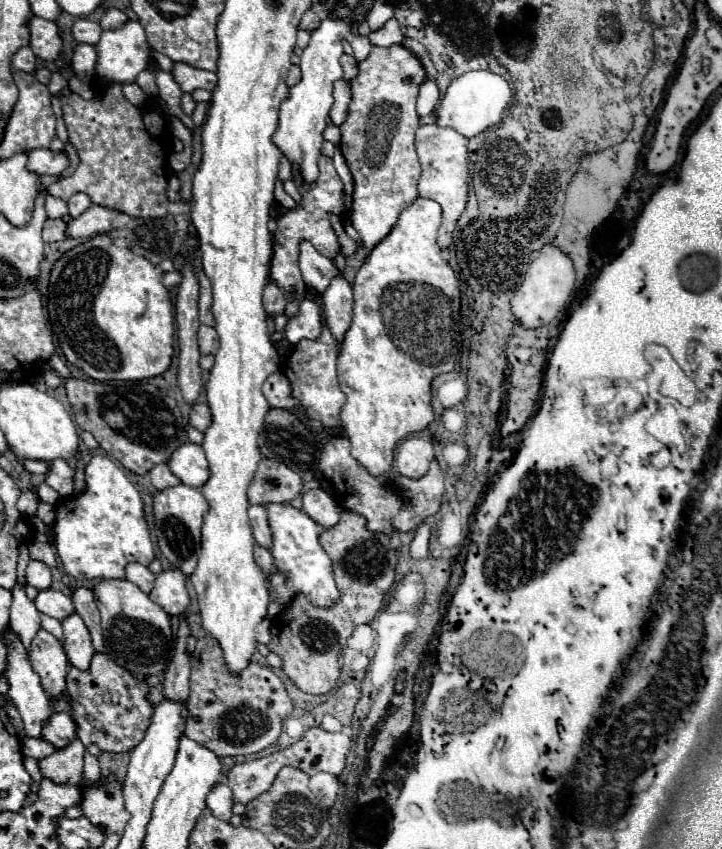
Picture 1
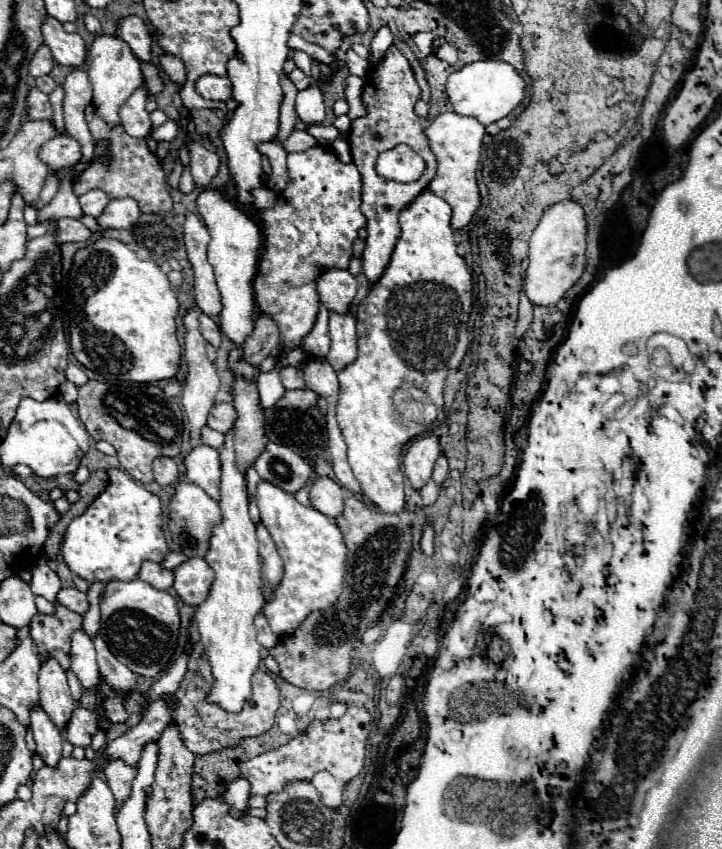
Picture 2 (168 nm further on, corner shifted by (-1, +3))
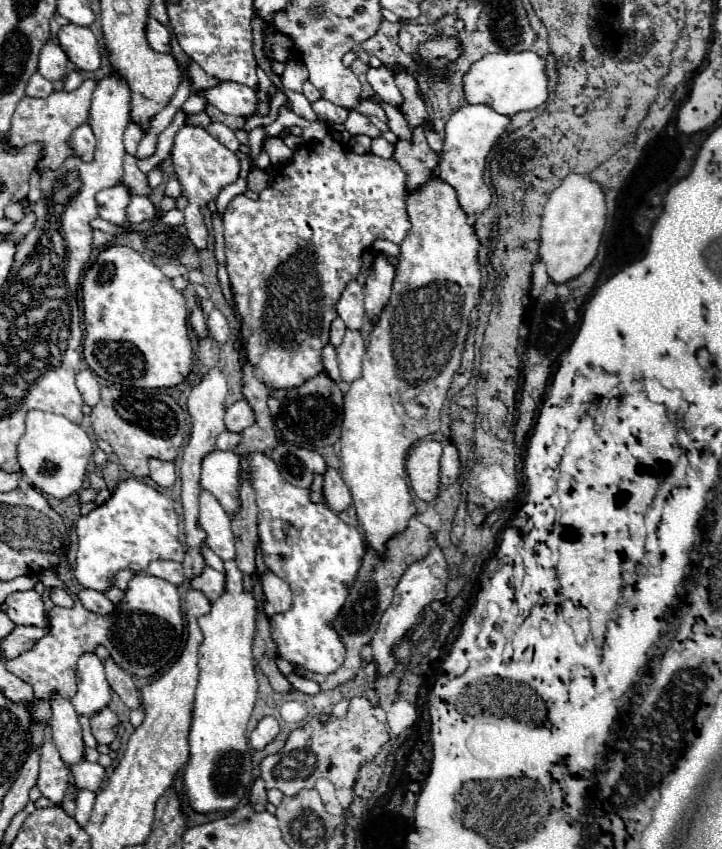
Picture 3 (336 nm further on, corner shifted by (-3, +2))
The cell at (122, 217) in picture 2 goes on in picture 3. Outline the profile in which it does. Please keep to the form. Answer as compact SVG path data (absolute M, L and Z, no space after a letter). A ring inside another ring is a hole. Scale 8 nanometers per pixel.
M132 196L132 202L130 202L126 214L132 224L140 224L144 220L152 220L156 216L156 208L148 196Z

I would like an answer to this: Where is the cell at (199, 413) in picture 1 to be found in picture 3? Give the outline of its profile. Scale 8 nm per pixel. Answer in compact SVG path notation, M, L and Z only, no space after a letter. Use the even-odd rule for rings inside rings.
M238 400L238 402L234 402L226 410L226 418L224 420L226 420L226 430L230 430L230 432L242 432L248 426L252 426L254 414L252 414L252 408L248 406L248 402Z

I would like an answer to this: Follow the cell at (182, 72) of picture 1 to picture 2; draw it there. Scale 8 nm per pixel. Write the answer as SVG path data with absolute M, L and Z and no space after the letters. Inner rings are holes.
M202 75L196 81L196 91L204 99L212 101L228 101L232 95L232 85L228 77L218 77L218 75Z

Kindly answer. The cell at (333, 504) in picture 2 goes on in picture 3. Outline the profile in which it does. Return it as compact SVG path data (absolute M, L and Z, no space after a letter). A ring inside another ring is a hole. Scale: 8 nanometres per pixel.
M328 468L324 474L324 496L328 508L334 512L342 512L352 504L352 494L344 484L342 476L338 474L338 470L334 468Z

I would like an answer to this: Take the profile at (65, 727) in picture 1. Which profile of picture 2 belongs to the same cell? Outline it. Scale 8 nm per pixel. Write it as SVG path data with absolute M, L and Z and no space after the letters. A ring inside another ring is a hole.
M76 707L70 721L64 727L64 737L76 747L90 745L92 735L98 731L98 715L96 711L88 711L84 707Z

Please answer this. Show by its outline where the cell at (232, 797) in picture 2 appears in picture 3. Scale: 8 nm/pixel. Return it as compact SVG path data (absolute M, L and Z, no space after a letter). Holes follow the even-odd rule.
M258 778L252 786L252 792L250 792L250 804L254 808L254 812L264 812L266 810L266 804L268 804L268 798L266 798L266 788L264 788L264 780Z

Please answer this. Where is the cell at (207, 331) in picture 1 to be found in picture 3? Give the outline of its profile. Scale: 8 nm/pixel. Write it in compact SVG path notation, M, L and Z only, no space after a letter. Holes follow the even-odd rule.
M212 310L208 314L208 332L214 340L218 342L226 342L230 338L230 328L228 328L228 322L224 318L224 314L220 310Z

